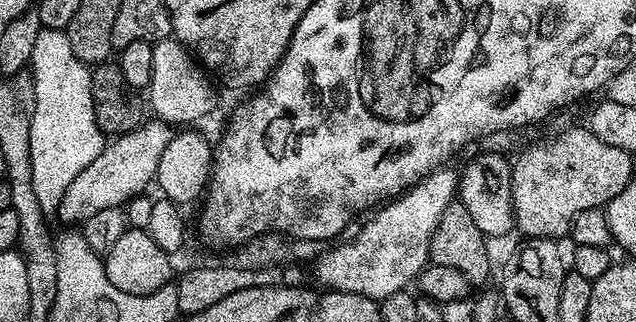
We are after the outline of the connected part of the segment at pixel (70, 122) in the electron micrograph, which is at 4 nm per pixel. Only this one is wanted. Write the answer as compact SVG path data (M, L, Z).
M43 29L40 36L36 38L36 48L32 59L32 77L34 87L36 88L36 112L32 116L32 136L30 137L30 159L32 160L32 188L36 192L36 200L40 200L40 204L44 208L57 208L62 202L62 197L66 194L68 184L72 184L72 180L76 180L76 176L80 172L84 172L84 168L88 168L88 164L92 164L92 160L96 160L96 156L100 156L104 145L104 135L102 127L98 124L98 112L94 109L94 85L90 79L92 70L85 62L81 62L76 56L76 52L72 52L72 44L70 36L66 30L47 30Z

